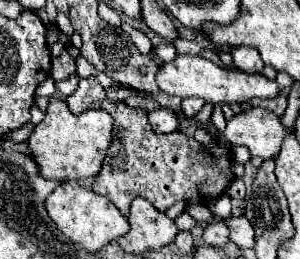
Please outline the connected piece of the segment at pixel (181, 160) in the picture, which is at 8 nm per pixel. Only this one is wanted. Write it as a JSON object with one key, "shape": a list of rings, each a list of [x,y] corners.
{"shape":[[[95,78],[79,80],[77,90],[67,96],[67,106],[73,114],[81,114],[91,108],[107,110],[115,120],[115,142],[107,150],[101,172],[95,178],[95,192],[111,200],[123,216],[129,216],[131,202],[139,196],[149,200],[157,210],[165,212],[175,202],[203,202],[209,204],[221,198],[231,182],[231,146],[219,138],[209,146],[199,144],[195,138],[183,132],[157,134],[151,130],[145,108],[129,108],[127,104],[111,104],[105,98],[103,86]]]}

